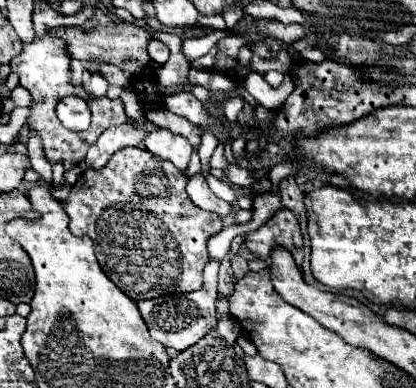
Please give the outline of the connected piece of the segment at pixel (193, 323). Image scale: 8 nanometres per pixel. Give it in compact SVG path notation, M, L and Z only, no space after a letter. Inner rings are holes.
M209 261L203 271L203 289L185 293L185 295L167 295L165 301L159 299L145 299L139 301L137 307L141 311L141 317L149 329L149 335L163 343L165 347L173 347L177 351L187 349L189 345L197 343L203 335L207 335L211 329L217 327L217 313L215 313L215 301L217 299L219 263Z

